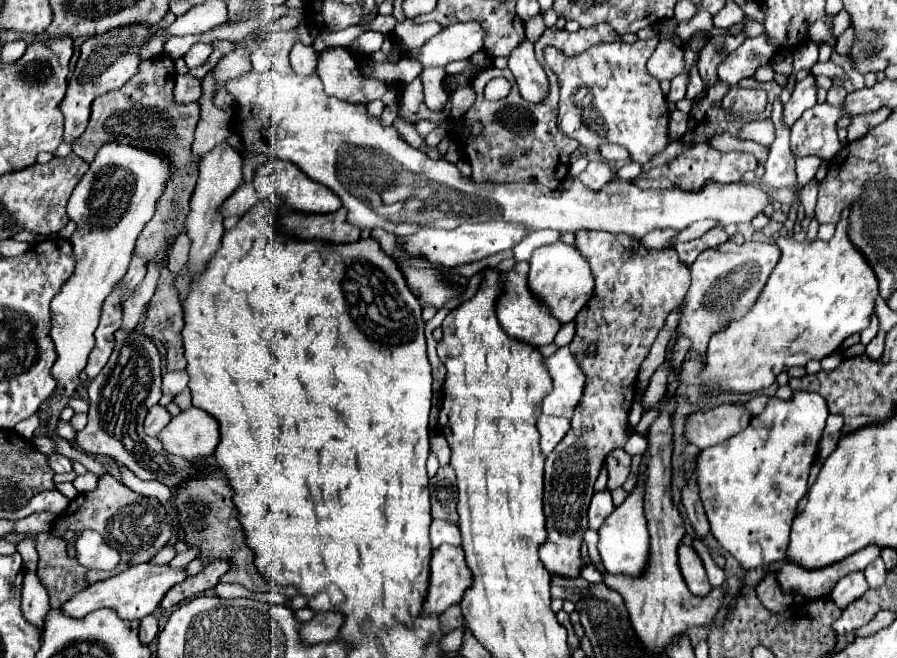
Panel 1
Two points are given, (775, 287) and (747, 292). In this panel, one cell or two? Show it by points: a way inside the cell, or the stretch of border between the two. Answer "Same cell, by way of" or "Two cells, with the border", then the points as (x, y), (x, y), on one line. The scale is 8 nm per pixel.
Two cells, with the border (747, 312), (756, 302), (760, 291), (764, 288), (774, 268)

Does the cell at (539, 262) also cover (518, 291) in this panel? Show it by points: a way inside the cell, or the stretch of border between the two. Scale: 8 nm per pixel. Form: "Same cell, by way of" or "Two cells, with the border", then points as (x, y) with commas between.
Two cells, with the border (528, 261), (529, 273), (527, 280), (530, 291), (542, 301), (561, 325)

